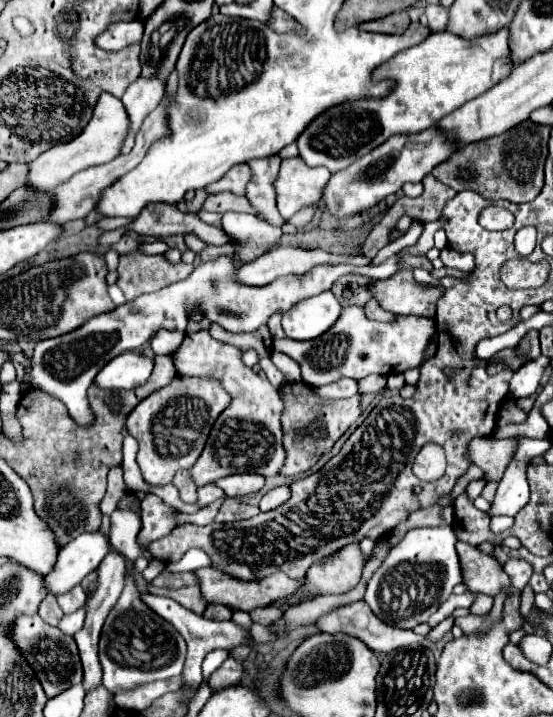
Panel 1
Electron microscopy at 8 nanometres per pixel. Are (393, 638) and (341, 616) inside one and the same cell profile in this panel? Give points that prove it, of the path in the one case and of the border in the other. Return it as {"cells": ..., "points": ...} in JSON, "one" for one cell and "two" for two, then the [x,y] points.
{"cells":"one","points":[[379,642]]}

